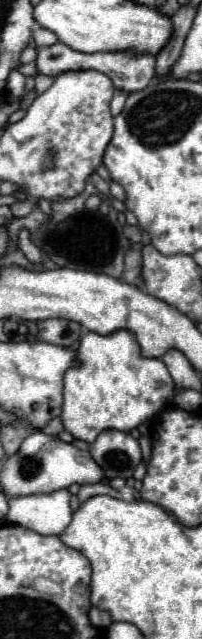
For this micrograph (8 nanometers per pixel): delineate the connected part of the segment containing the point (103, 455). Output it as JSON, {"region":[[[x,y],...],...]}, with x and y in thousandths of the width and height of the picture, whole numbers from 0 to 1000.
{"region":[[[515,674],[446,700],[455,718],[515,734],[525,746],[644,750],[683,725],[703,721],[703,706],[683,687],[604,674]]]}

